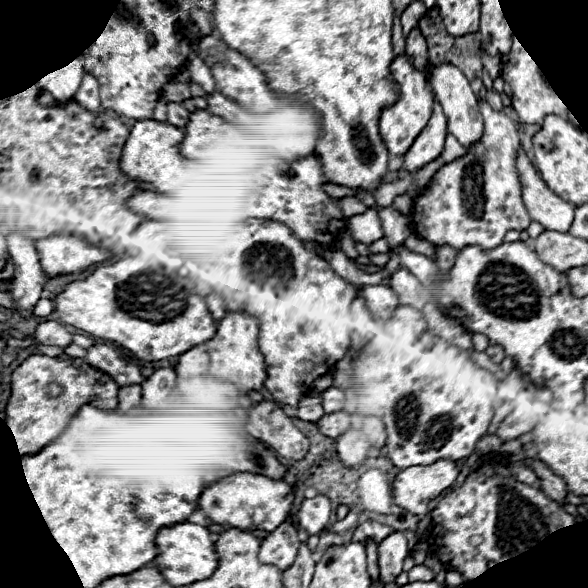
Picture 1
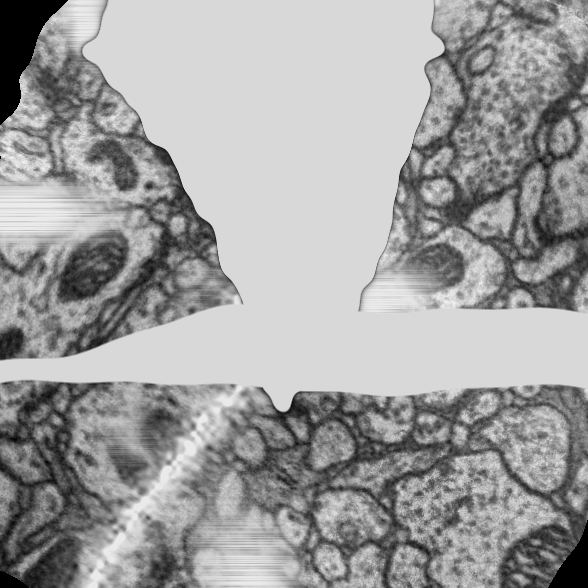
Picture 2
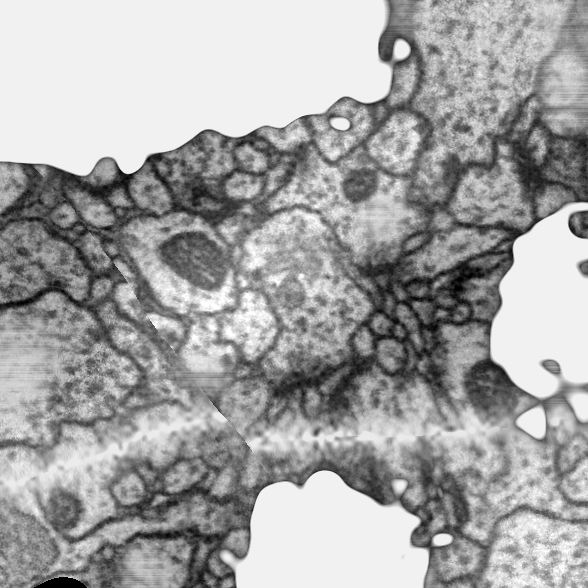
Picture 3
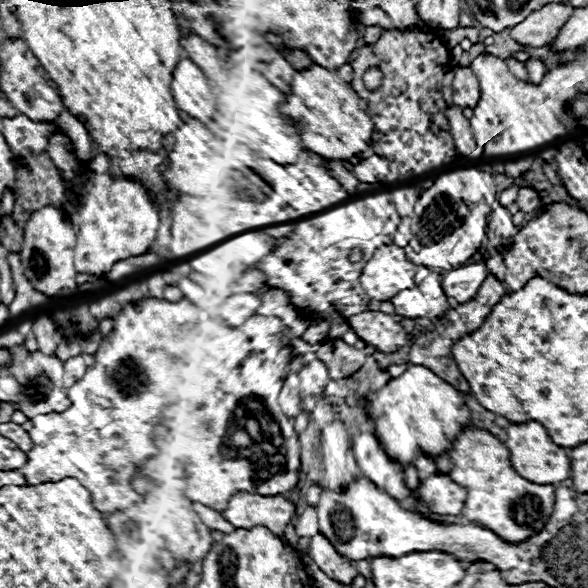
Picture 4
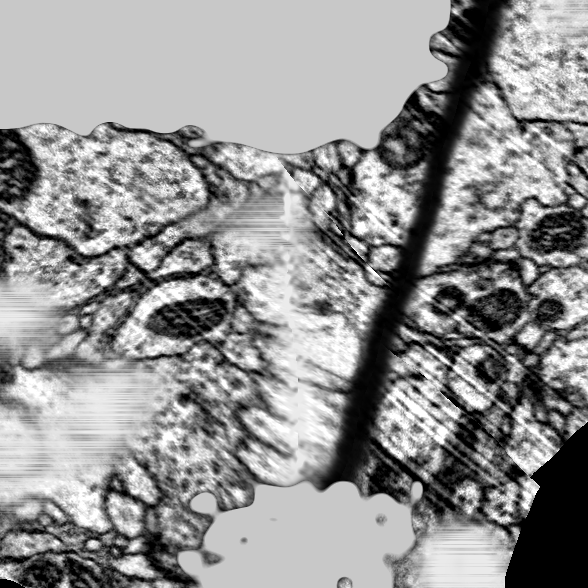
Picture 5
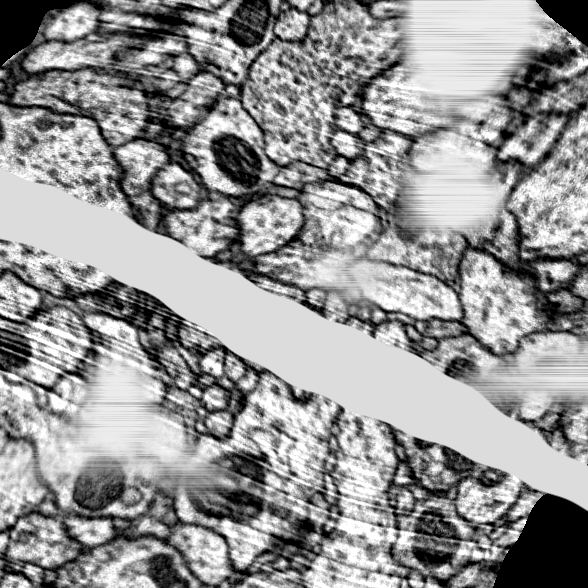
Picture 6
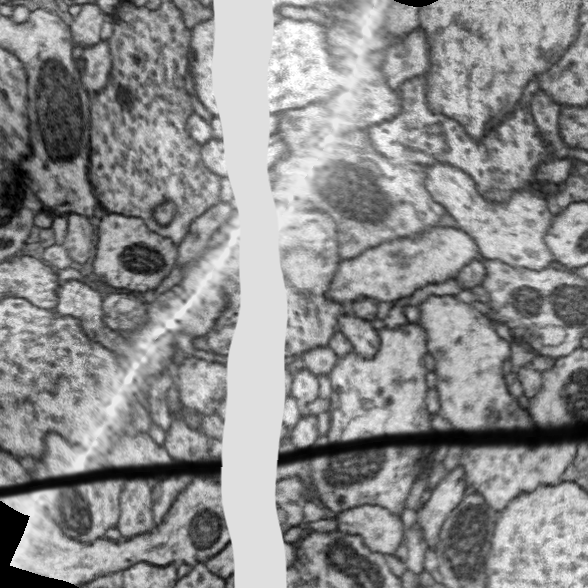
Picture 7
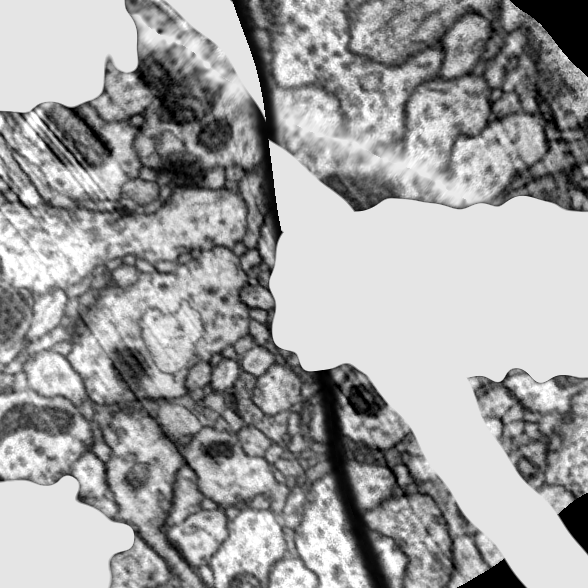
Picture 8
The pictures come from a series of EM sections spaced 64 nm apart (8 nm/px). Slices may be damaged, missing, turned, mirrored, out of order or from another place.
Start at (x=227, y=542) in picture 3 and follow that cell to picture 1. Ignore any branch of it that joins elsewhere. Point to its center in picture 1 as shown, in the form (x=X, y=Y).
(x=393, y=551)

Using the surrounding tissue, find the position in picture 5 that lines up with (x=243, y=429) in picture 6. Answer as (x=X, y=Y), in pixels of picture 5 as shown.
(x=370, y=174)

